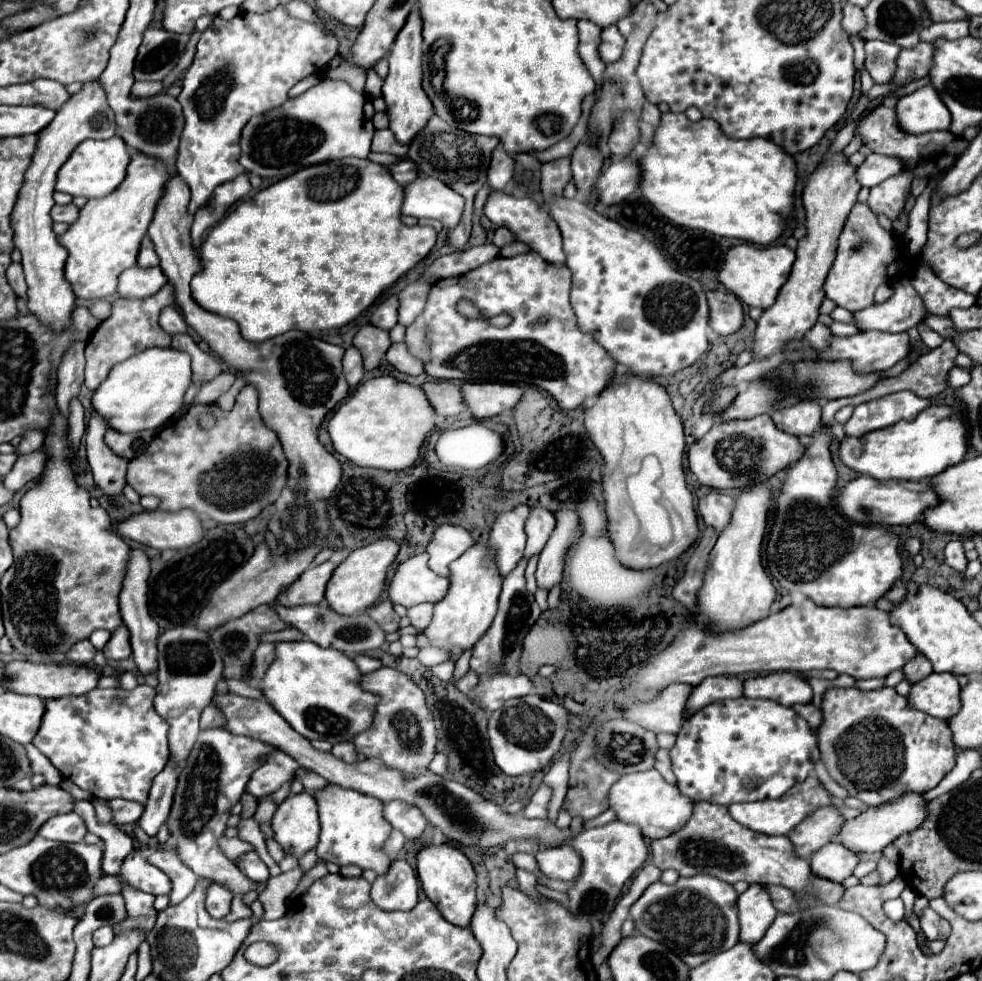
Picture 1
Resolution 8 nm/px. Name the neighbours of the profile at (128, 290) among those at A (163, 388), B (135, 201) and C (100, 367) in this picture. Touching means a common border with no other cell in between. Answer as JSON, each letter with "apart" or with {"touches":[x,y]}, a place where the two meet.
{"A":"apart","B":{"touches":[118,277]},"C":{"touches":[141,298]}}

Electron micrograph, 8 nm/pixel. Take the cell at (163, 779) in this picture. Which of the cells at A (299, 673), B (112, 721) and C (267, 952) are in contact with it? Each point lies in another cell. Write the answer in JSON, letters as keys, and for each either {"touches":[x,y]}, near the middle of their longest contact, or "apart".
{"A":"apart","B":{"touches":[153,780]},"C":"apart"}

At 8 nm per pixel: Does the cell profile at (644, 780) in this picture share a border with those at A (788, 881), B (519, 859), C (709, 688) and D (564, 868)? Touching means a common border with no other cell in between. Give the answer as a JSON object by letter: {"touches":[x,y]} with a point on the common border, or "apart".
{"A":{"touches":[676,829]},"B":"apart","C":"apart","D":"apart"}

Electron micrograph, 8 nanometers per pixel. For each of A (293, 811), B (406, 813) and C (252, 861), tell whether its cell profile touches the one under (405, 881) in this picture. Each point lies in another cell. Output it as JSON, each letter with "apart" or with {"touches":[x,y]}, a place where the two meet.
{"A":"apart","B":"apart","C":"apart"}

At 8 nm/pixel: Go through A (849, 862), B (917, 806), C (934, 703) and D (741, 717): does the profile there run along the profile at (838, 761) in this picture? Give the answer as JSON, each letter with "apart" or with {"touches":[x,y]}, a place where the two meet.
{"A":"apart","B":{"touches":[895,798]},"C":{"touches":[923,712]},"D":{"touches":[817,744]}}

